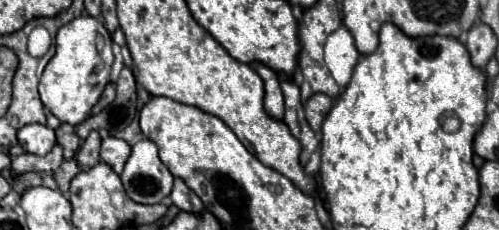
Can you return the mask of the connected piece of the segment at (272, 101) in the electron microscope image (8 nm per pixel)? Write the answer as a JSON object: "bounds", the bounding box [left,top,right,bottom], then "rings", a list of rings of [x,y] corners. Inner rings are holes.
{"bounds":[251,61,283,119],"rings":[[[253,61],[251,67],[263,77],[265,81],[265,111],[275,117],[275,119],[281,119],[283,117],[283,93],[281,93],[281,87],[279,87],[279,79],[275,75],[273,69],[269,69],[267,65],[259,63],[259,61]]]}

